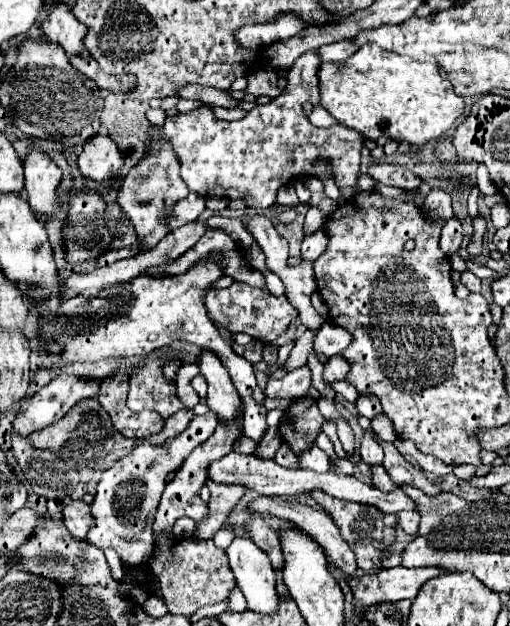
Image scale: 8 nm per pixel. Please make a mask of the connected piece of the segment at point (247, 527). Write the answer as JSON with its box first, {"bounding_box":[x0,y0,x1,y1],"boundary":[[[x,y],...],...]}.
{"bounding_box":[242,516,300,572],"boundary":[[[248,516],[242,530],[262,552],[268,554],[274,570],[280,572],[284,562],[280,534],[282,530],[300,530],[300,528],[294,522],[278,516]]]}

